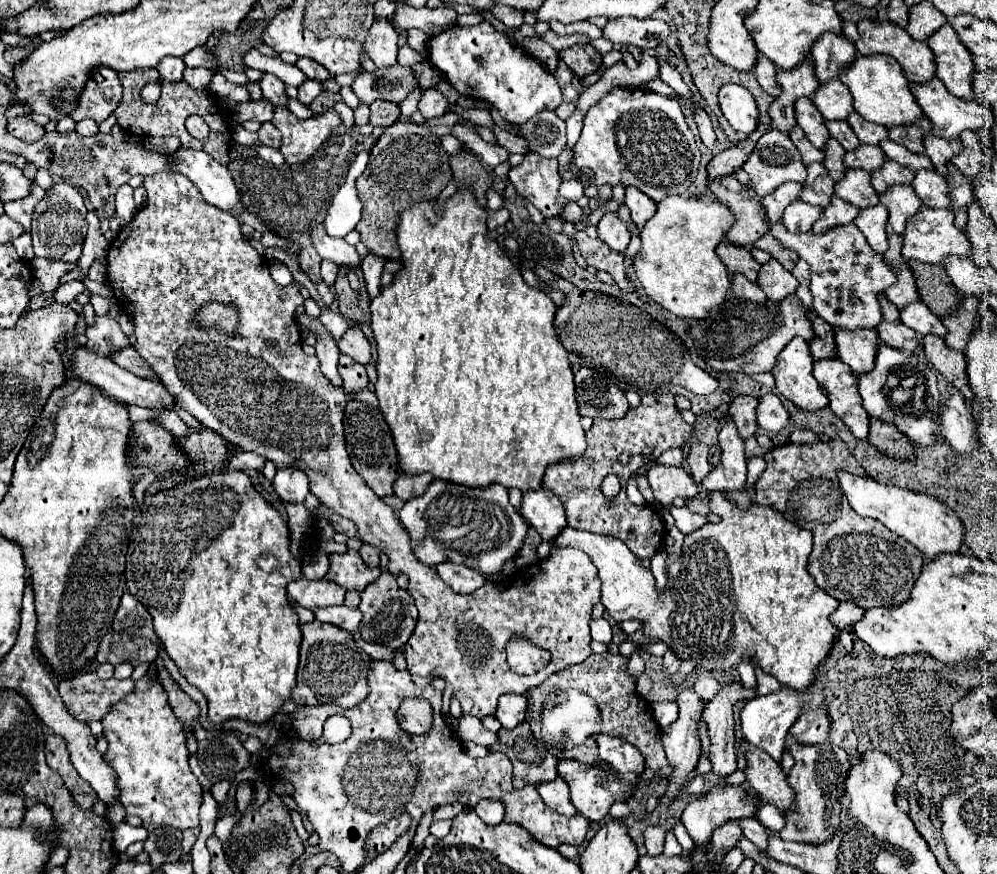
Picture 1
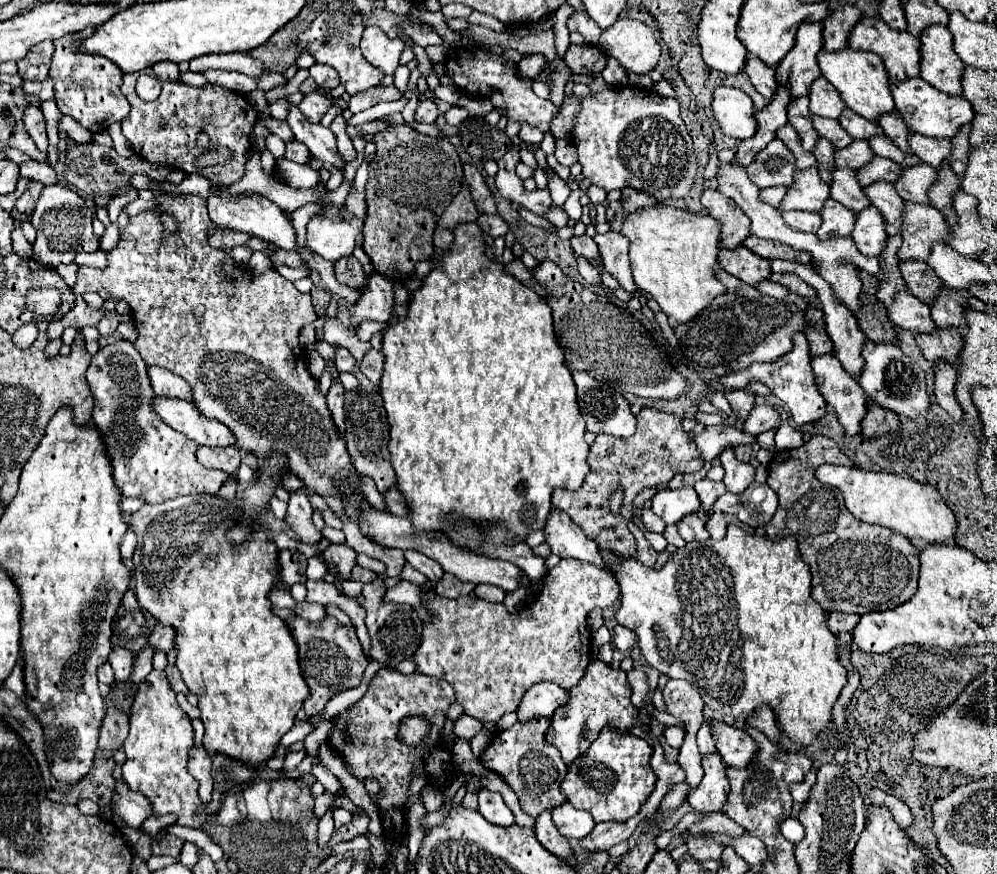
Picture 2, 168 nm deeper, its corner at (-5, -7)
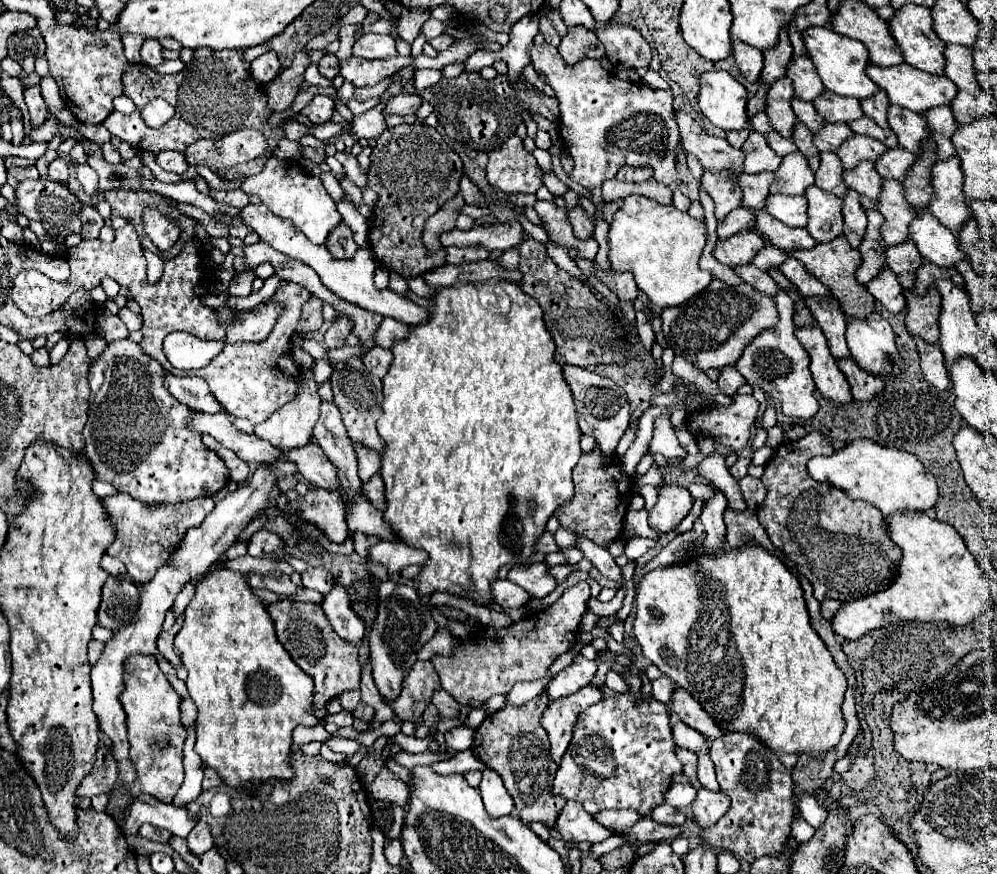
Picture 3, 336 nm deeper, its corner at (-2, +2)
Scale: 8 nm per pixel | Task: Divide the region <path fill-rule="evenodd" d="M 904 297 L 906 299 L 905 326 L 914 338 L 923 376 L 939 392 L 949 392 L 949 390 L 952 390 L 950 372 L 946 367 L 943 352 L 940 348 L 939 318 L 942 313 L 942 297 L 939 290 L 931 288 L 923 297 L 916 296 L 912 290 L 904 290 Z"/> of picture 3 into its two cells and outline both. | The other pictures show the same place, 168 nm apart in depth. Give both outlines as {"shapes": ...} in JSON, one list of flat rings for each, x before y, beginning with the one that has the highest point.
{"shapes":[[[937,288,919,297,912,290,904,290,906,299,905,326,913,338,921,337,927,343,940,346,939,318,942,313,942,297]],[[915,337,914,341,925,380,933,385,935,389,938,389,939,392,949,392,949,390,952,390,950,372,946,367,940,346,927,343,921,337]]]}

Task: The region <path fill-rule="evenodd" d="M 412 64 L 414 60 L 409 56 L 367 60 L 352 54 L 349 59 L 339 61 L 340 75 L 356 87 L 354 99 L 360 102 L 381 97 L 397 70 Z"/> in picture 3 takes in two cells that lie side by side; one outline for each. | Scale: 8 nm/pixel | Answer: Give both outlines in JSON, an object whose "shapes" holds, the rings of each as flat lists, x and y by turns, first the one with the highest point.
{"shapes":[[[352,54,349,59,339,61,340,75,356,88,376,85,387,77,391,78,401,67,412,64,414,60,409,56,367,60]],[[387,77,383,81,376,83,376,85,357,87,354,92,354,99,360,102,377,99,377,97,381,97,387,91,391,82,391,78]]]}

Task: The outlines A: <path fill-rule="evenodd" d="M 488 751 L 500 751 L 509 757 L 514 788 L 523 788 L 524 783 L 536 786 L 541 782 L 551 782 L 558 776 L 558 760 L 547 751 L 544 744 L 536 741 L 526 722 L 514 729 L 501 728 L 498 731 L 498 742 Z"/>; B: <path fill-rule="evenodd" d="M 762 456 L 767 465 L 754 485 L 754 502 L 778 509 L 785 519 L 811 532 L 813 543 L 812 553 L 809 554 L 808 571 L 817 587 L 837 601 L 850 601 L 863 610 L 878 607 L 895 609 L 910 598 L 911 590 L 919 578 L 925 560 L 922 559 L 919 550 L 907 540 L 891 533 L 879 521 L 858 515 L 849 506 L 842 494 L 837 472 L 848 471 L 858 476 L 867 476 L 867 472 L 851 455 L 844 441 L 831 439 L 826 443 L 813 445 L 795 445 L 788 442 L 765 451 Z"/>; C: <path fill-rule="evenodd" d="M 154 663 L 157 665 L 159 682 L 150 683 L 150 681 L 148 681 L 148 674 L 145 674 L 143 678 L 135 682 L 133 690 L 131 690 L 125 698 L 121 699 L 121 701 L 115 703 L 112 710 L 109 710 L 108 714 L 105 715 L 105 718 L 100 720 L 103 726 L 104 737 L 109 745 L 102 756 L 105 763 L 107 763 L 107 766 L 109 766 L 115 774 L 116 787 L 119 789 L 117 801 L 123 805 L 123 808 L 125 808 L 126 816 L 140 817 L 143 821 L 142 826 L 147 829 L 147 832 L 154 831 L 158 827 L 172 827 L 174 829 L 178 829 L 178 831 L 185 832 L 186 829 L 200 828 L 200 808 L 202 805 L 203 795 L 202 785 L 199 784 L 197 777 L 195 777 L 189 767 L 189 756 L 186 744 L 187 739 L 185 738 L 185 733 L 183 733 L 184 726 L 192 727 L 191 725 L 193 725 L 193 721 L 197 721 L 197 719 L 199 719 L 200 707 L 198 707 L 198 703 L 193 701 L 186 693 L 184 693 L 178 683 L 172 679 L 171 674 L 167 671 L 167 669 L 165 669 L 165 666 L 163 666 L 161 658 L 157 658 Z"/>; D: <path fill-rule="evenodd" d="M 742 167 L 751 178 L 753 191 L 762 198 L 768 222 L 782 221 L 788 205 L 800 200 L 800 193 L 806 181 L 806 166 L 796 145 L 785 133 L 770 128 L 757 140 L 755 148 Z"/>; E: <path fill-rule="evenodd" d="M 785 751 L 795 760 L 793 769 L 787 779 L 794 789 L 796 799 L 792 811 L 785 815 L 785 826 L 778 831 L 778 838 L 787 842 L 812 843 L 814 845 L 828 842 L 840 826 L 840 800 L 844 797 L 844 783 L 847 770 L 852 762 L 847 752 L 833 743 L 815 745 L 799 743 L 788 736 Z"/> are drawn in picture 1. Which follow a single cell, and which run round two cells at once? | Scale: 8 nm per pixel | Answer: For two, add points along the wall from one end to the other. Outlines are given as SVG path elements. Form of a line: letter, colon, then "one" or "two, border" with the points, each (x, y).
A: one
B: one
C: two, border (160, 682), (173, 714), (183, 726)
D: two, border (802, 184), (796, 181), (787, 181), (761, 197)
E: one

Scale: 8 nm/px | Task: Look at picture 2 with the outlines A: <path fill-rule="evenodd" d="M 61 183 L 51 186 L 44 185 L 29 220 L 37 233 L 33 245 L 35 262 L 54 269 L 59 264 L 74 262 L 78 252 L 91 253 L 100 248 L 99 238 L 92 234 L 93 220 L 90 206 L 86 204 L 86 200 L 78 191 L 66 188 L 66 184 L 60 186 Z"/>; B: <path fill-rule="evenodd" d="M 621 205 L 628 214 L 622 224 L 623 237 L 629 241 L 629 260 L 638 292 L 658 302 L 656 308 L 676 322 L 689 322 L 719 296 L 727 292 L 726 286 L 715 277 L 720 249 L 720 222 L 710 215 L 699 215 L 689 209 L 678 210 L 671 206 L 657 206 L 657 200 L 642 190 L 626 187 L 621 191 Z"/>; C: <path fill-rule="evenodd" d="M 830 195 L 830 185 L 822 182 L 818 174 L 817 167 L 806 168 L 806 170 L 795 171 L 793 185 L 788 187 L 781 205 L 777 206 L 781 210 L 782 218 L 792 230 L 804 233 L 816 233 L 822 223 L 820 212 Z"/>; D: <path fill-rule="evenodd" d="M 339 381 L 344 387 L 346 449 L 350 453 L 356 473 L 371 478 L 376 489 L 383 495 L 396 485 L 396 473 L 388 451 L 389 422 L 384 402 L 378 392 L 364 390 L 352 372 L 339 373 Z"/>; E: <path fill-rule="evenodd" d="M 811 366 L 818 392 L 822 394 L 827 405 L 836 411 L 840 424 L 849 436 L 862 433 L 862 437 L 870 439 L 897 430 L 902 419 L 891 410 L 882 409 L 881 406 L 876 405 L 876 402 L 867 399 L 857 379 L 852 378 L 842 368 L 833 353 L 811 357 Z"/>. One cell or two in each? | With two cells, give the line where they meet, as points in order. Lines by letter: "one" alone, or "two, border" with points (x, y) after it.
A: one
B: two, border (656, 206), (640, 208), (628, 214)
C: two, border (783, 213), (791, 209), (803, 209), (819, 213)
D: one
E: two, border (867, 399), (865, 414), (860, 422), (861, 432)

